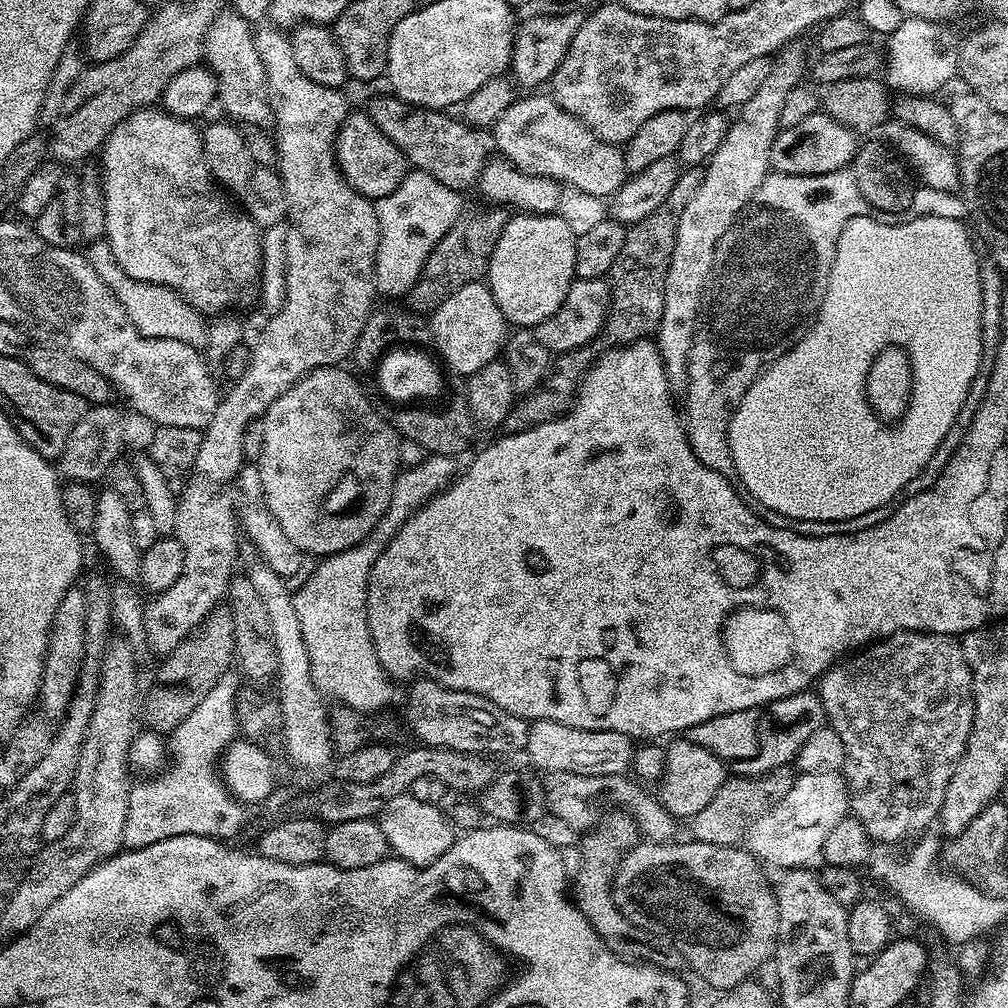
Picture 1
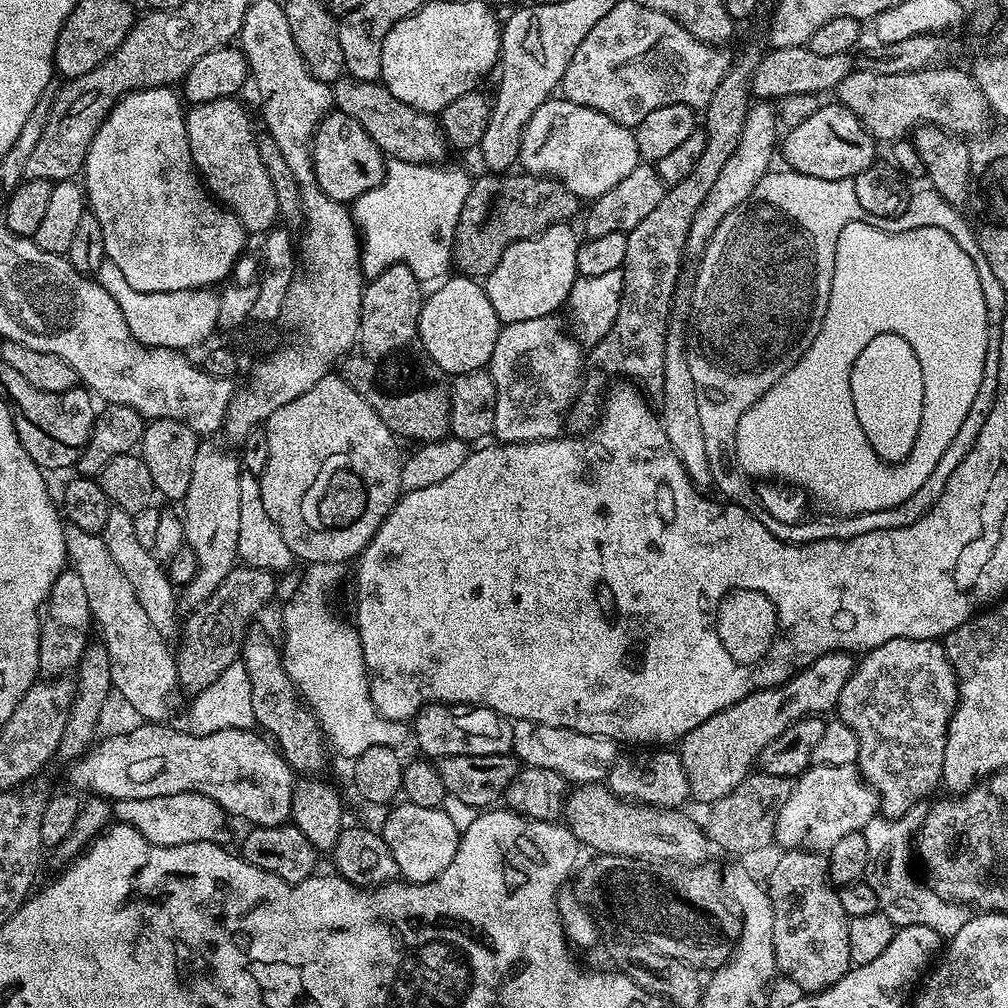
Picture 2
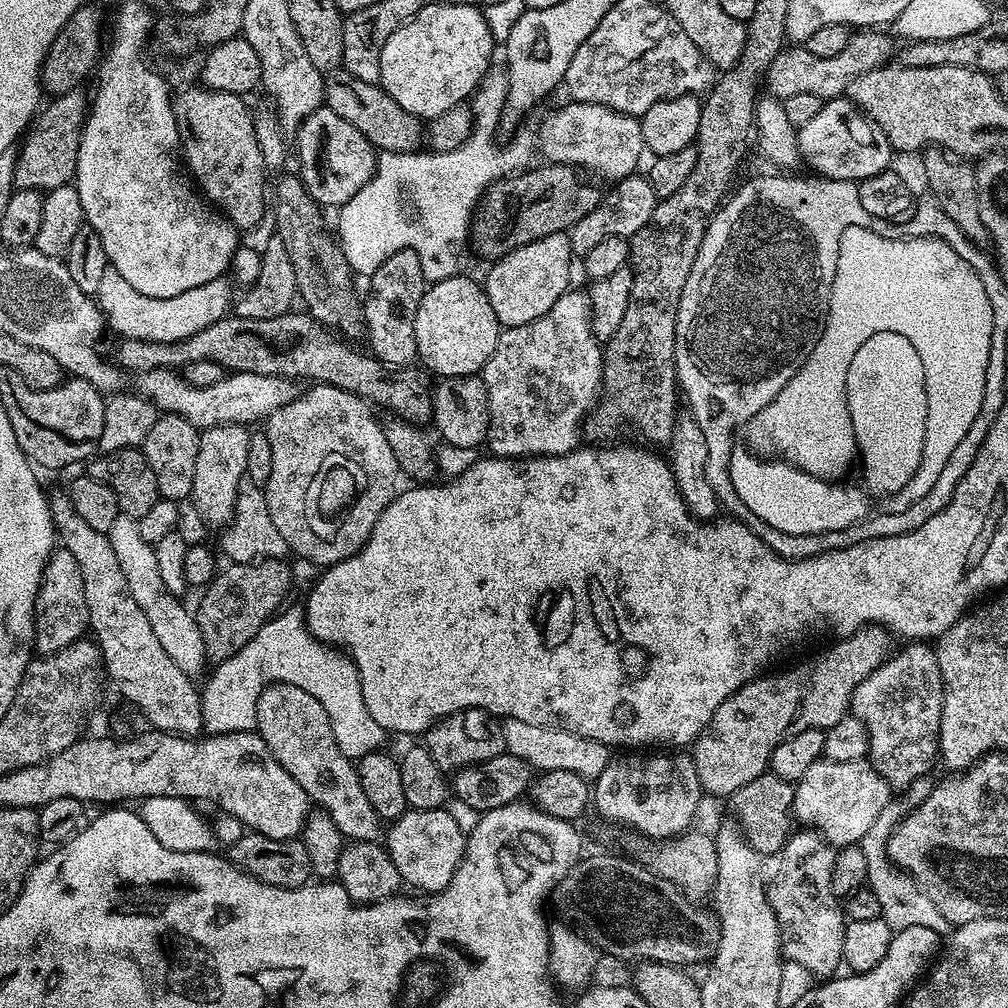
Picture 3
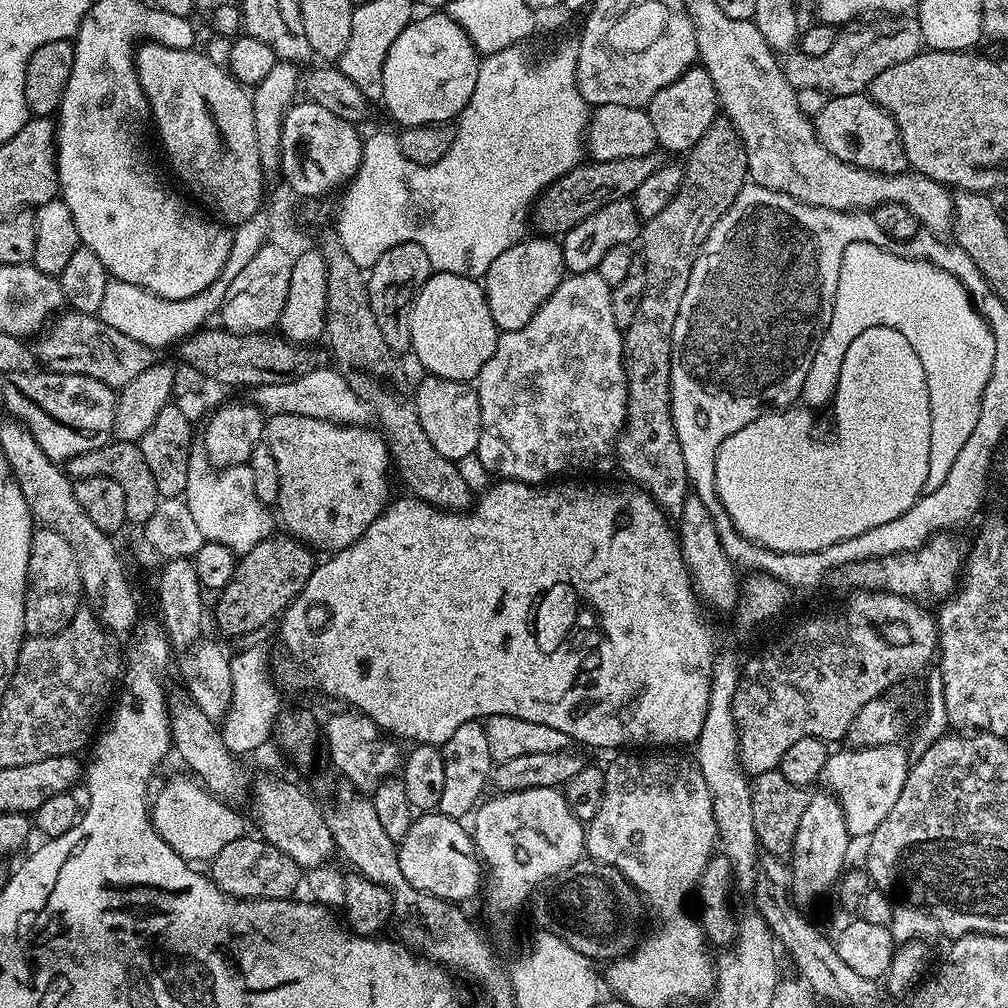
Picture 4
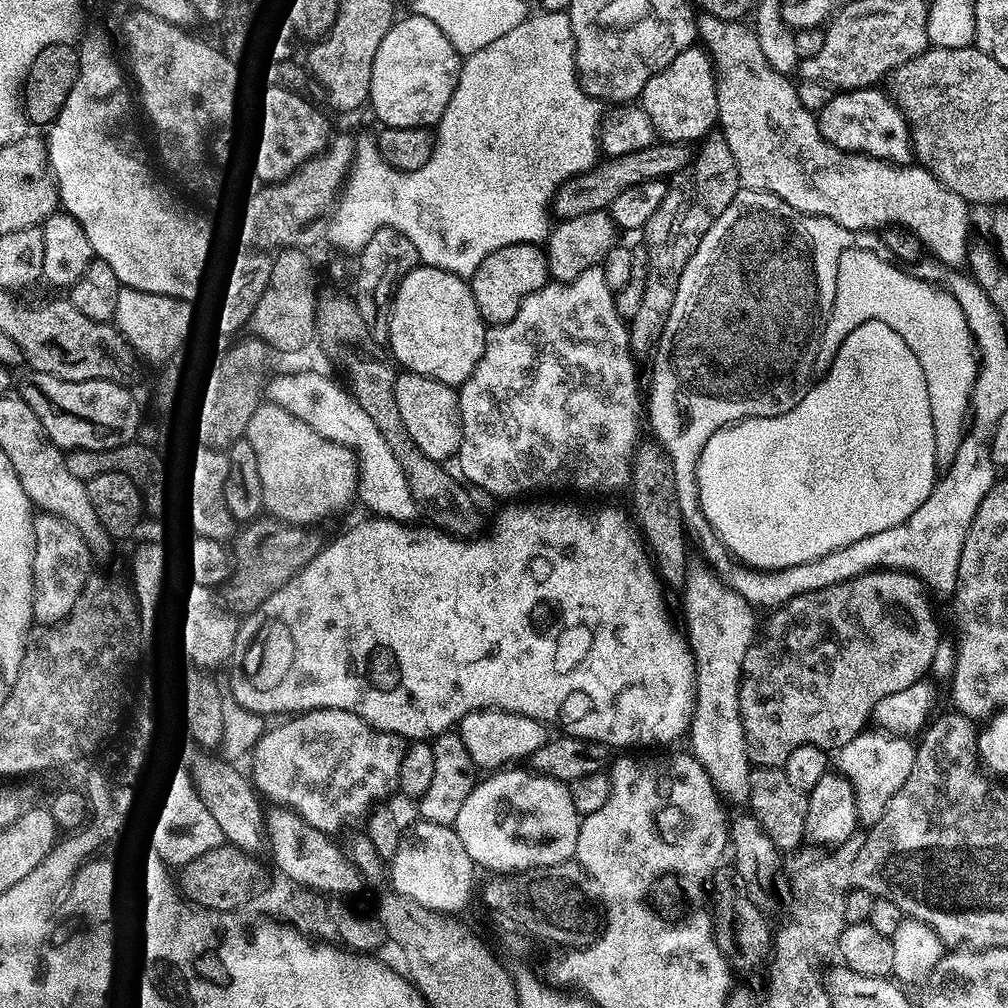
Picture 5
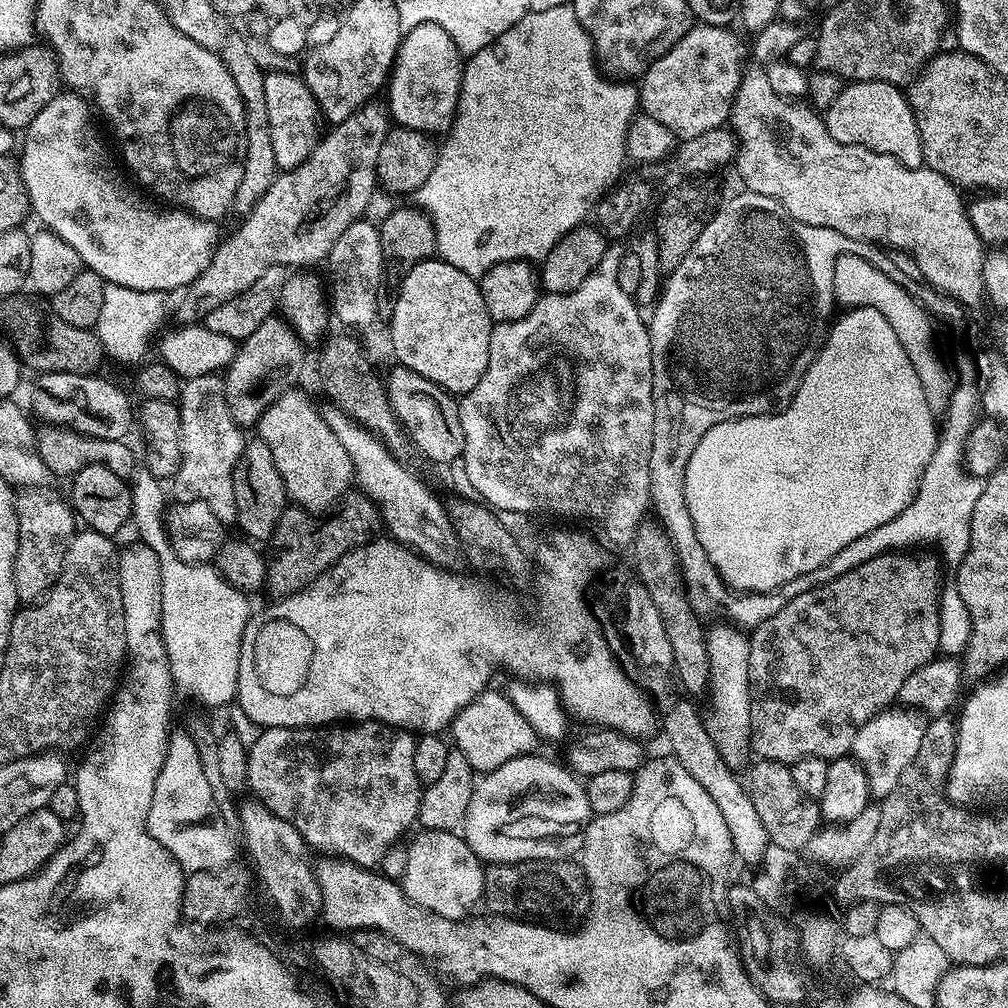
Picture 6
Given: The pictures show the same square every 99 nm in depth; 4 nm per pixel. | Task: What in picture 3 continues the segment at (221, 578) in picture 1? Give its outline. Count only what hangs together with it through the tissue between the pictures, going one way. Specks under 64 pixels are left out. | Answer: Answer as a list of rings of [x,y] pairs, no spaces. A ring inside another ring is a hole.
[[[219,424],[200,432],[198,462],[194,466],[194,486],[190,504],[208,524],[227,525],[236,508],[236,495],[240,481],[245,479],[247,470],[247,448],[253,433],[243,424]]]

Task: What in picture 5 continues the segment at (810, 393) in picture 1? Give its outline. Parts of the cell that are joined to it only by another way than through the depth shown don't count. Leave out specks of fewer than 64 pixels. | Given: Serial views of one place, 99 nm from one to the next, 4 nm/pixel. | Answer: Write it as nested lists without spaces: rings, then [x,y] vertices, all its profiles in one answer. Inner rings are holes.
[[[857,248],[846,250],[842,258],[838,258],[836,297],[816,355],[816,368],[823,370],[830,367],[850,330],[868,320],[881,320],[886,322],[886,326],[898,330],[898,334],[902,334],[904,341],[914,350],[914,358],[918,358],[922,374],[926,374],[930,418],[934,418],[936,462],[947,466],[952,462],[966,431],[978,353],[959,299],[916,276],[907,276],[903,271],[903,267],[893,262],[882,262],[882,258]]]

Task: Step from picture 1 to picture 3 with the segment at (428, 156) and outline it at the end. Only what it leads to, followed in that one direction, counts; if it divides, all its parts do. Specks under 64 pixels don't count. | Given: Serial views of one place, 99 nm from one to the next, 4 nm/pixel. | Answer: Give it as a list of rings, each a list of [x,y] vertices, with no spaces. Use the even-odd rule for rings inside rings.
[[[342,66],[324,76],[323,103],[338,118],[346,118],[350,126],[358,126],[362,134],[380,152],[410,152],[421,143],[422,121],[420,117],[402,110],[394,98],[379,84],[355,80]]]

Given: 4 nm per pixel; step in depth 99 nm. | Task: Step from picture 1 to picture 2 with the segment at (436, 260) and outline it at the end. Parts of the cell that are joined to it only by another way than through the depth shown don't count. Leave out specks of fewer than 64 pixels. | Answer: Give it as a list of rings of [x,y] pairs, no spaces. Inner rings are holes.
[[[483,174],[472,180],[466,206],[456,227],[454,264],[469,278],[486,278],[498,266],[498,258],[516,240],[544,232],[551,224],[571,221],[581,201],[560,180],[531,174]],[[460,267],[460,268],[459,268]]]

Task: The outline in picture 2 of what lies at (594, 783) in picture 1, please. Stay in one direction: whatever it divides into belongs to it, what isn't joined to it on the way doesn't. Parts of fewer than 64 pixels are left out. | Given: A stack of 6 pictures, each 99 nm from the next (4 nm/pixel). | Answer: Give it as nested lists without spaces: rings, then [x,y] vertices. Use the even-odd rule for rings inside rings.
[[[603,783],[582,784],[569,791],[563,819],[585,849],[602,856],[633,856],[649,862],[694,866],[707,859],[710,841],[705,829],[679,809],[641,806],[622,800]]]

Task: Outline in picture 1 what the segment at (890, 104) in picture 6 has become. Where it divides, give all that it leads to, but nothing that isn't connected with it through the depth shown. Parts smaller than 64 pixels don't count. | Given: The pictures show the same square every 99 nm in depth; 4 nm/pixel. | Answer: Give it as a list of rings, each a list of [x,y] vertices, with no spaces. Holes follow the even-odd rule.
[[[818,110],[810,114],[810,118],[805,118],[803,122],[798,122],[798,126],[781,128],[779,134],[774,138],[774,146],[770,146],[771,171],[781,172],[787,176],[817,176],[818,174],[830,174],[837,172],[839,168],[848,168],[853,163],[858,147],[857,133],[851,132],[846,126],[834,122],[834,118],[824,115]]]

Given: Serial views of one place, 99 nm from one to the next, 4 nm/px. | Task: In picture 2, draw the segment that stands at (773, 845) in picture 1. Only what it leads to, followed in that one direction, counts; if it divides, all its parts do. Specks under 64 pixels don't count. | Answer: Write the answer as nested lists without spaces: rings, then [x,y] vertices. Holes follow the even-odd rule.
[[[817,764],[800,773],[790,798],[782,806],[776,823],[775,843],[781,849],[798,848],[827,853],[846,834],[863,832],[878,815],[876,791],[868,785],[856,764],[822,766]]]

